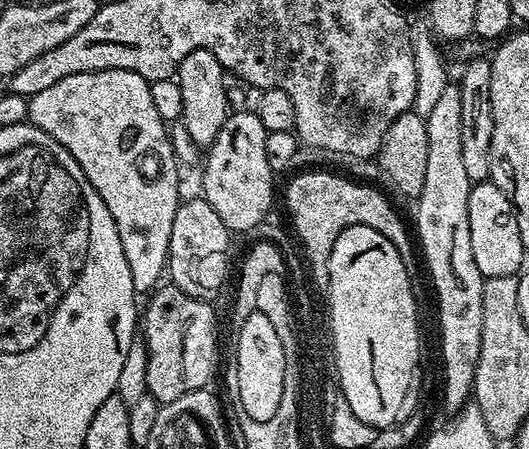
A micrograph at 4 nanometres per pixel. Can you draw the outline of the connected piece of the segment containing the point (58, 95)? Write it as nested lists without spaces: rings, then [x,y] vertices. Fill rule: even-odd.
[[[121,69],[66,75],[66,79],[58,79],[58,83],[46,87],[46,91],[38,91],[38,95],[28,98],[28,121],[34,127],[46,131],[46,135],[50,135],[50,139],[62,143],[62,147],[66,147],[66,151],[70,151],[70,155],[74,155],[74,159],[78,163],[78,167],[82,167],[86,179],[90,179],[94,191],[98,191],[102,203],[106,203],[106,207],[114,219],[114,227],[118,227],[118,239],[122,239],[122,251],[126,251],[126,263],[130,263],[130,279],[134,283],[137,294],[144,295],[155,290],[161,284],[168,268],[170,227],[174,227],[174,215],[178,211],[182,198],[178,193],[177,160],[169,139],[169,126],[160,118],[158,110],[154,108],[154,99],[150,99],[150,82],[134,71],[122,71]]]

